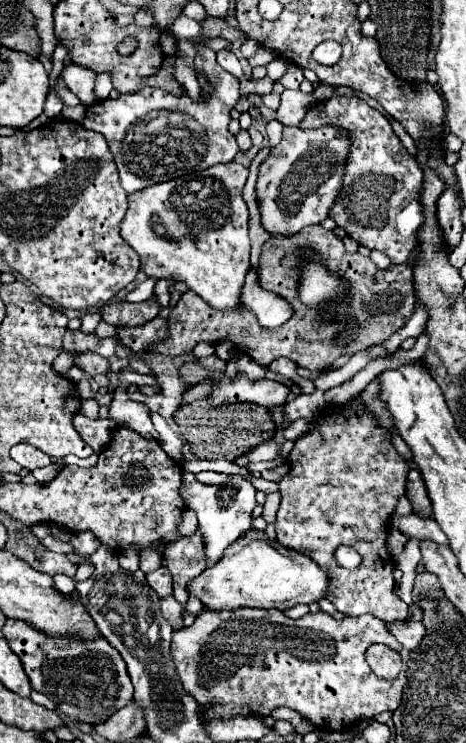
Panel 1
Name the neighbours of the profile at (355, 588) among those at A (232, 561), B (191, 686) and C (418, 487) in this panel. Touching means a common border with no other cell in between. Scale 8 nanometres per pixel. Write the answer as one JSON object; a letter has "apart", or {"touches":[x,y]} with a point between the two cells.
{"A":{"touches":[311,560]},"B":{"touches":[368,614]},"C":{"touches":[406,481]}}

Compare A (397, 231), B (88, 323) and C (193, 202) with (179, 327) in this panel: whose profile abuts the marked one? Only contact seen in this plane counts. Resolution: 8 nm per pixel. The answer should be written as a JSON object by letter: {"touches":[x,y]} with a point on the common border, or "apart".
{"A":{"touches":[400,263]},"B":"apart","C":{"touches":[210,304]}}

